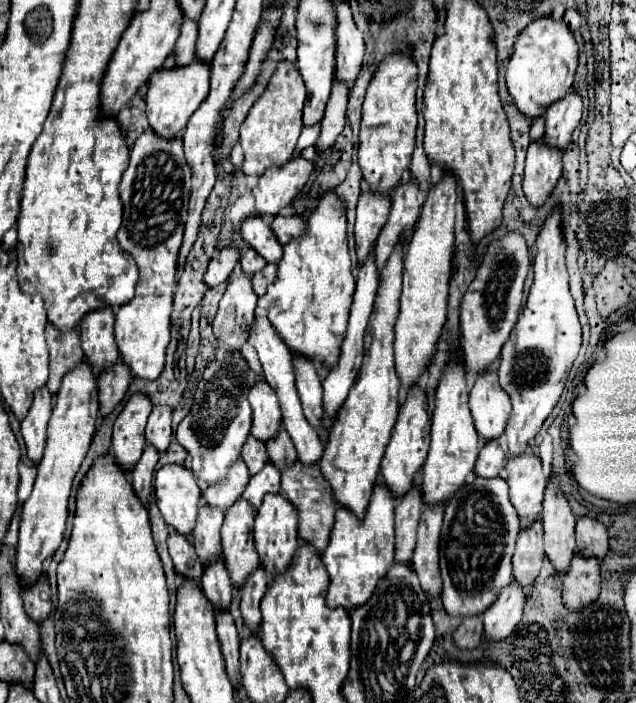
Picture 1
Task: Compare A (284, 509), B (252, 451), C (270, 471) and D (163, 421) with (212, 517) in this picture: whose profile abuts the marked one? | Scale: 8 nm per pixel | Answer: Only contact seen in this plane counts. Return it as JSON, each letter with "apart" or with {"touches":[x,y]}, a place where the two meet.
{"A":"apart","B":"apart","C":"apart","D":"apart"}

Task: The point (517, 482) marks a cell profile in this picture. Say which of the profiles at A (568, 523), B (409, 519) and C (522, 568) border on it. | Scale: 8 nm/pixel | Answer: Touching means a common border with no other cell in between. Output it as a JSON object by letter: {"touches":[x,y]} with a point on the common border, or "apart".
{"A":{"touches":[542,501]},"B":"apart","C":{"touches":[531,525]}}

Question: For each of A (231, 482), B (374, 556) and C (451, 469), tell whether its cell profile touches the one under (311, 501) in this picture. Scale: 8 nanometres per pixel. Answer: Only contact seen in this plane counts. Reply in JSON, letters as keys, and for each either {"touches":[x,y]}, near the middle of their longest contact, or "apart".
{"A":"apart","B":{"touches":[331,531]},"C":"apart"}

